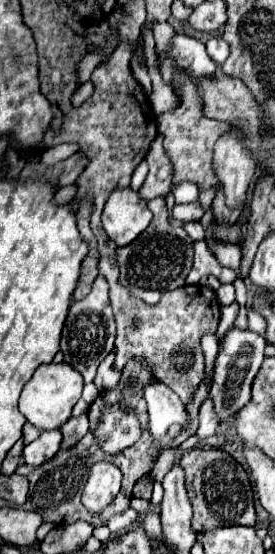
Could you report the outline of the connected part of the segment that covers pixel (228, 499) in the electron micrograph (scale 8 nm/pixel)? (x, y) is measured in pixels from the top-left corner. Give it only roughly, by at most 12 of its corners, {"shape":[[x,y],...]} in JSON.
{"shape":[[217,448],[183,452],[195,532],[257,522],[249,474]]}

